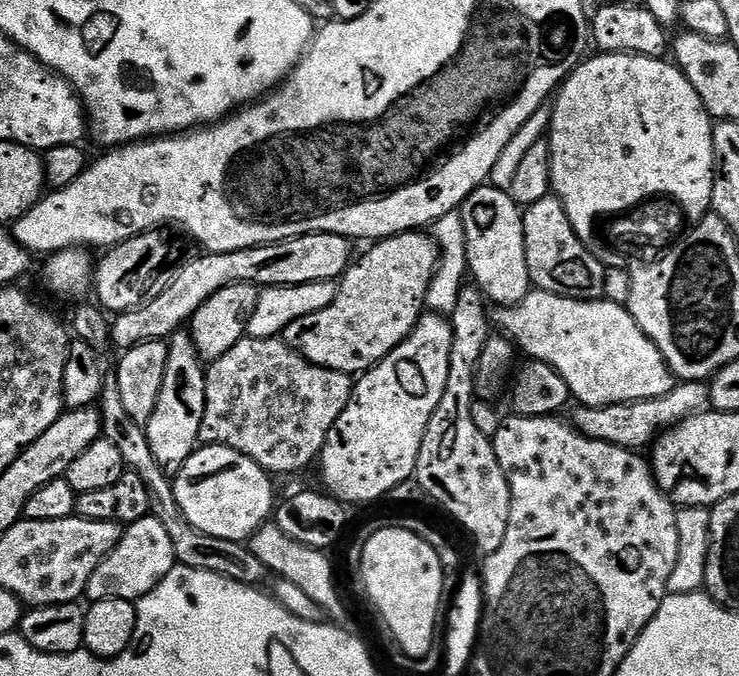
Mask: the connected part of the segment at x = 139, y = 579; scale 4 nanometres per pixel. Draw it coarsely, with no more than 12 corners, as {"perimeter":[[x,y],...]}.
{"perimeter":[[150,514],[121,531],[87,599],[135,602],[177,562]]}

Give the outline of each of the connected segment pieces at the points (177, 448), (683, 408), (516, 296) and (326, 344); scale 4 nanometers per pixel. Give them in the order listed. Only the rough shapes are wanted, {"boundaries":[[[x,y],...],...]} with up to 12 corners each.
{"boundaries":[[[191,331],[167,345],[146,431],[172,474],[200,444],[206,368]],[[708,384],[658,398],[573,407],[591,440],[644,450],[708,407]],[[502,188],[465,198],[468,270],[485,300],[534,285],[524,213]],[[427,231],[373,243],[282,334],[335,372],[381,364],[425,315]]]}

